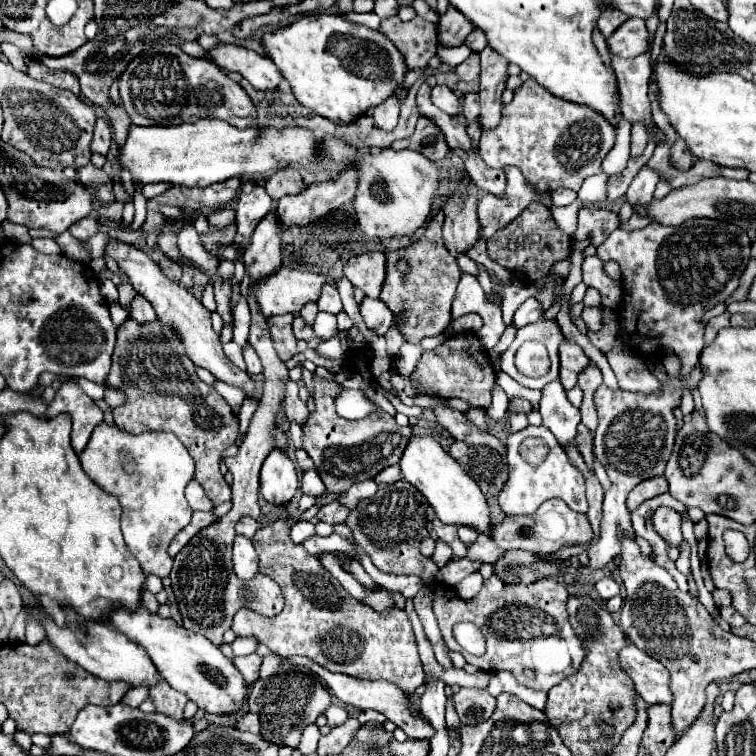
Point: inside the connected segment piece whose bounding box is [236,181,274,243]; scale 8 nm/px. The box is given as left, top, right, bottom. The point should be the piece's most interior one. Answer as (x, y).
(253, 203)

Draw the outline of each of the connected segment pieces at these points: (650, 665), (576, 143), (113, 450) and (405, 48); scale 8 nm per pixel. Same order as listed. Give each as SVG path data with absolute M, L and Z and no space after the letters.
M626 645L618 653L620 667L628 673L638 695L648 703L672 703L672 693L668 689L668 669L660 661L652 659L634 645Z
M534 77L524 81L514 89L514 99L508 107L502 109L502 121L494 131L484 131L480 139L480 157L488 167L506 167L516 165L526 181L538 187L544 193L552 193L560 187L568 187L578 191L582 181L590 175L600 173L600 163L606 153L614 145L614 127L608 119L596 109L588 109L586 105L576 105L574 101L564 101L552 93L548 93Z
M106 423L98 425L86 445L86 449L80 453L82 469L108 493L116 495L122 505L122 533L124 541L132 555L136 555L144 575L158 575L168 577L172 569L172 557L168 555L168 545L174 539L178 531L182 531L190 517L192 509L184 499L184 485L190 483L194 475L194 461L186 447L176 441L172 433L142 433L142 435L130 435L126 431L120 431L118 427L110 427Z
M398 15L386 17L380 21L380 33L400 49L408 69L422 69L436 55L436 27L418 15L412 21L402 21Z

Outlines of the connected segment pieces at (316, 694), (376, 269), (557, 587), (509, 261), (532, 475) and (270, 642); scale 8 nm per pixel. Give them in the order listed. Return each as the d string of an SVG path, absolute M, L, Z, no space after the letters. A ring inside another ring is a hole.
M298 667L282 669L272 677L258 679L256 683L252 683L248 695L248 711L260 717L260 737L264 741L272 741L276 745L286 745L292 749L298 749L304 727L316 723L318 715L322 715L330 707L330 703L332 697L322 681L314 673Z
M368 251L360 255L352 255L344 263L344 277L352 281L354 287L362 289L368 297L378 297L384 283L384 253Z
M492 575L490 579L484 579L477 597L468 601L460 599L454 587L444 583L434 583L430 589L432 611L438 619L444 643L448 645L448 649L460 651L466 661L470 665L476 665L480 671L510 671L518 679L518 683L526 685L528 689L550 691L564 677L580 669L586 649L580 645L568 623L566 601L570 593L568 587L558 579L546 577L526 587L508 587L496 575ZM460 621L472 621L482 629L486 639L486 653L482 657L466 653L452 637L452 629ZM524 667L534 671L534 679L528 679L524 675Z
M534 203L526 207L526 241L524 241L524 223L522 217L508 223L504 229L498 229L494 237L488 239L488 253L492 261L500 263L506 269L518 269L522 267L526 271L526 277L538 285L544 285L546 289L536 295L536 299L542 303L544 309L548 309L554 301L554 283L562 283L562 279L546 279L554 259L566 259L570 255L570 237L558 227L558 223L552 219L550 211L542 203Z
M528 425L520 433L512 433L506 441L508 449L508 481L498 493L498 505L504 515L528 515L534 513L548 499L562 499L566 505L578 513L588 511L586 503L586 485L584 475L576 469L560 443L552 437L552 433L544 427Z
M278 519L272 525L260 527L254 535L254 547L260 559L260 573L272 577L286 599L284 609L274 615L274 617L262 617L252 611L238 611L232 627L238 637L256 637L260 643L264 643L272 653L278 653L280 657L290 657L290 655L302 655L318 665L334 671L334 673L344 673L350 677L360 677L360 679L384 679L400 687L402 691L416 691L424 683L424 671L422 663L416 651L416 641L414 641L414 631L410 625L410 619L406 611L394 609L388 617L378 615L372 607L356 601L320 563L318 557L308 555L302 545L292 543L288 537L290 525L286 525L288 519Z

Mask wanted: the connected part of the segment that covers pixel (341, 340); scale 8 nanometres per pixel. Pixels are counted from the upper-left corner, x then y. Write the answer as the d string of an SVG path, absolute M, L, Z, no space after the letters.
M336 333L330 341L318 343L314 351L316 351L320 357L326 357L326 359L342 359L344 353L348 351L348 339L346 339L346 335Z

